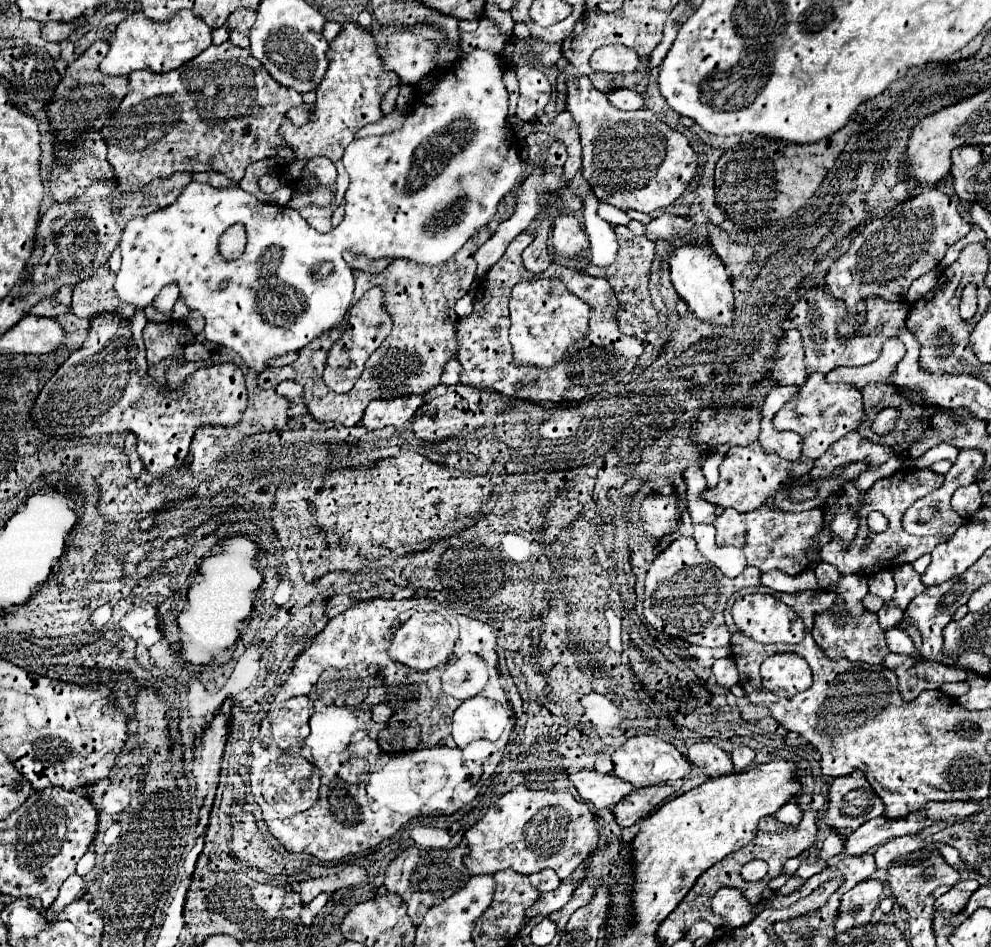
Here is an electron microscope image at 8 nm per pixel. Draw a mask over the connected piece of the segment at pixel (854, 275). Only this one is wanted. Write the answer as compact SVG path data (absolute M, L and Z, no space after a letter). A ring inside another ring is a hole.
M937 188L915 194L907 202L887 202L881 216L869 220L863 232L855 236L847 252L831 264L825 284L831 294L845 302L849 318L841 322L839 336L849 338L859 332L866 314L867 296L883 296L885 300L903 302L915 278L933 270L943 254L963 238L971 226L961 218L955 202Z

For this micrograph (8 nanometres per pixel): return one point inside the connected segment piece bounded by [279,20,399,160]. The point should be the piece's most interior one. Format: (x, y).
(348, 98)

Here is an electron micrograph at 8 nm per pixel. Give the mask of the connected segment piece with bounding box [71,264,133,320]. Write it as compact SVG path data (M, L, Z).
M109 264L99 266L91 278L73 286L71 312L79 318L91 320L97 314L109 312L109 308L113 308L115 314L131 318L133 310L129 308L129 304L119 300L113 282L115 282L115 272L111 272Z

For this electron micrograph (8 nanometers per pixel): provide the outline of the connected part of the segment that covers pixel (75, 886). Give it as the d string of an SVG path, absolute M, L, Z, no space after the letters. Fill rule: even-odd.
M77 874L69 876L69 878L63 882L63 886L61 886L61 892L59 892L55 904L47 910L47 920L51 920L51 916L55 916L55 912L59 912L59 910L63 910L67 904L71 904L71 900L81 898L81 896L83 896L83 886L85 886L85 882L83 882L81 876L77 876Z

